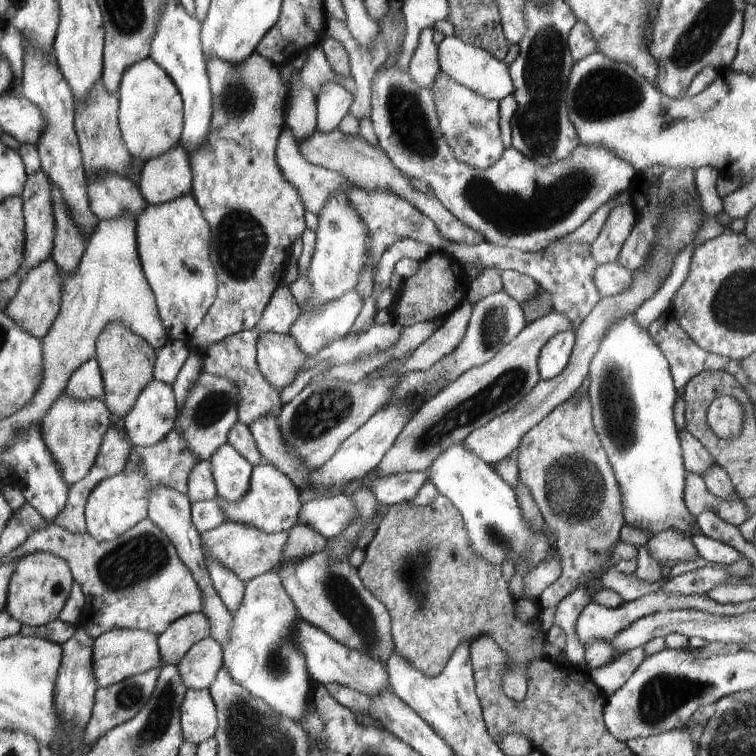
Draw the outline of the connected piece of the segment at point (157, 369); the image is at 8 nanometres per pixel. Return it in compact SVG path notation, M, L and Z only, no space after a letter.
M166 340L162 348L156 348L153 370L156 380L162 380L164 384L172 386L190 353L191 349L186 341Z

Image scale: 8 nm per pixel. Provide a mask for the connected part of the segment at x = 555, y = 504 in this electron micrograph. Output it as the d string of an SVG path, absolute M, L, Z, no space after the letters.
M588 395L580 400L566 401L557 406L542 422L522 436L517 461L518 480L530 490L530 496L543 516L545 525L556 532L556 548L562 560L562 574L538 597L541 610L558 606L568 594L574 592L592 572L602 572L608 567L599 567L610 556L618 544L620 530L625 525L622 520L620 489L608 456L600 444L600 438L592 422L592 406Z

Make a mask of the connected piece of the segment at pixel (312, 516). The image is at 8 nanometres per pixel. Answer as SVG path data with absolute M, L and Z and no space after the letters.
M336 494L330 498L319 498L303 503L298 512L296 525L306 524L314 528L314 532L330 540L344 532L354 520L358 520L358 512L352 500L344 494Z

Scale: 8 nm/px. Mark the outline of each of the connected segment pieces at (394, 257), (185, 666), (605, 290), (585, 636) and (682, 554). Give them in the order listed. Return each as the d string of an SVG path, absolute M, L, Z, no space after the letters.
M412 238L396 240L378 261L378 272L376 278L374 278L374 290L378 290L378 294L380 294L384 288L389 288L394 267L402 258L414 259L420 263L426 256L430 256L432 252L431 246L416 242Z
M210 637L198 640L176 664L182 684L189 689L206 690L214 684L224 664L223 648Z
M618 260L610 264L600 264L594 270L594 282L601 298L616 296L632 286L632 272L620 266Z
M656 593L624 603L617 609L606 608L606 606L602 606L602 604L591 602L581 611L574 628L576 629L576 634L578 634L578 640L583 645L593 644L594 642L598 642L598 640L612 642L612 638L614 638L618 632L622 632L624 628L630 626L630 624L634 624L636 620L640 620L640 618L644 618L644 616L650 616L652 612L668 612L669 610L686 609L699 610L700 612L706 612L706 614L723 617L733 617L744 614L744 612L750 612L750 606L746 604L746 600L738 604L716 604L714 600L710 600L706 595Z
M670 528L666 532L656 534L645 546L646 551L659 566L664 566L667 560L698 560L700 554L694 550L694 545L688 536Z

